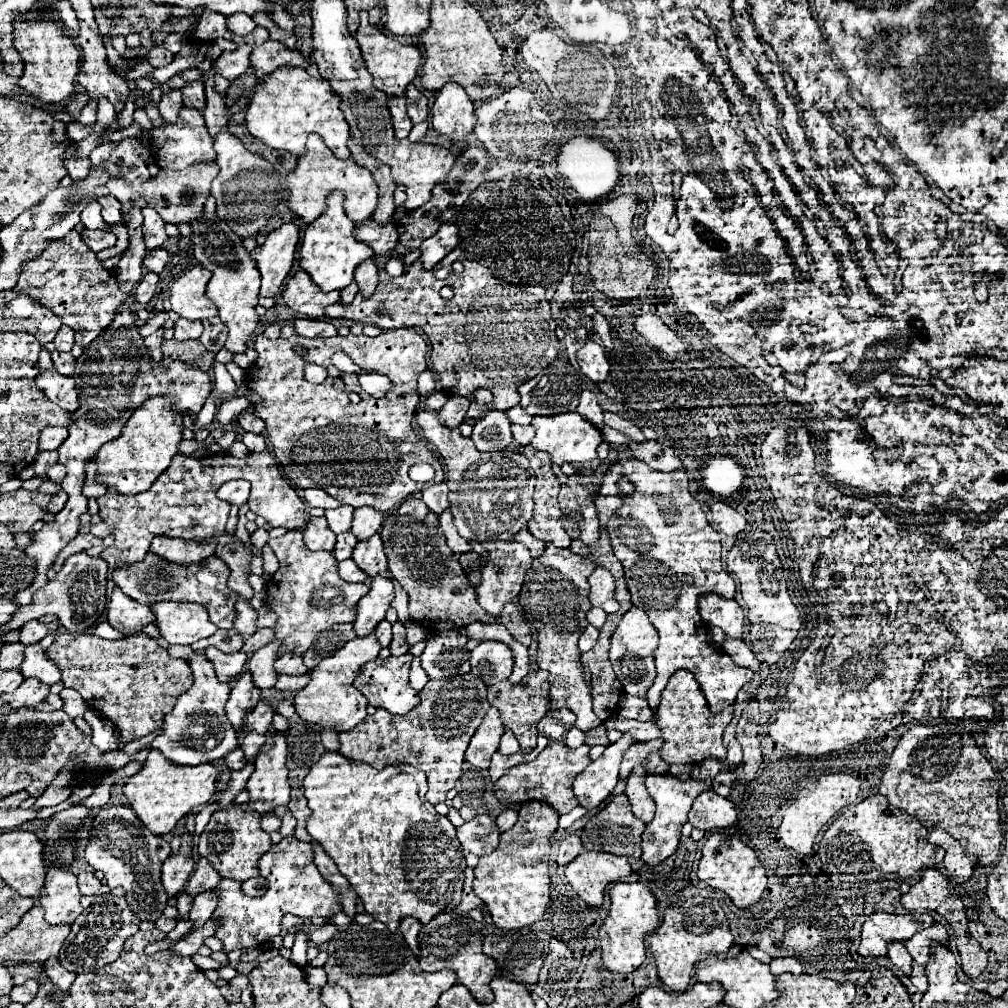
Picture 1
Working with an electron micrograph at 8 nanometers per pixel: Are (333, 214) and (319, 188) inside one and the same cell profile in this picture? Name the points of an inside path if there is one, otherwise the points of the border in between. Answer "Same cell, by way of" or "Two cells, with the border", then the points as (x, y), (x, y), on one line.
Two cells, with the border (308, 224), (322, 215), (323, 208), (326, 206), (326, 199), (335, 190), (342, 191), (344, 194), (344, 211), (355, 223)

